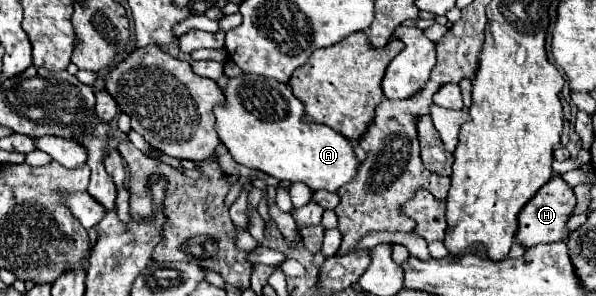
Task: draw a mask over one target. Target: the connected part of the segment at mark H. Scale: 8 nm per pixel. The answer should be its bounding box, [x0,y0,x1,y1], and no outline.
[515,175,575,247]

